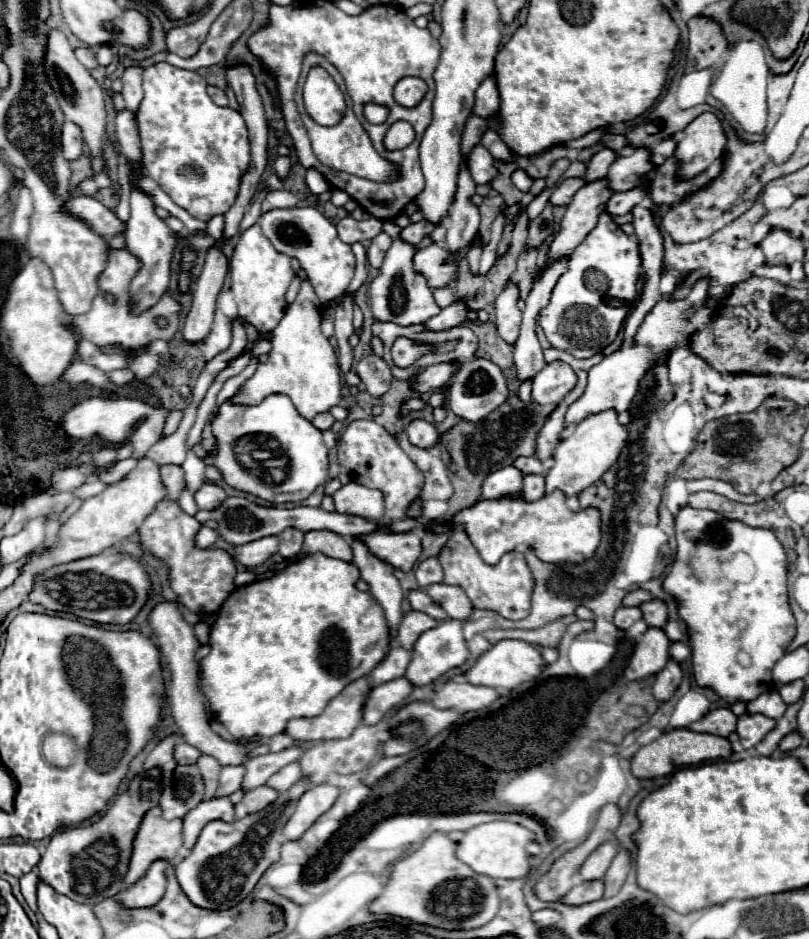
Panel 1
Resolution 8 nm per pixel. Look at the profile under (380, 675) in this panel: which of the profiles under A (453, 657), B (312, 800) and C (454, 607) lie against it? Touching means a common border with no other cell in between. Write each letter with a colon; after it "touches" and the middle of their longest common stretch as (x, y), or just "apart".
A: touches (408, 664)
B: apart
C: apart

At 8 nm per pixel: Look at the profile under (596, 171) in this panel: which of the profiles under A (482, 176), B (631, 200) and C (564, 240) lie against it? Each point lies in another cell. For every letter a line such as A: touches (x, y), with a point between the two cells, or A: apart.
A: apart
B: apart
C: touches (595, 181)

